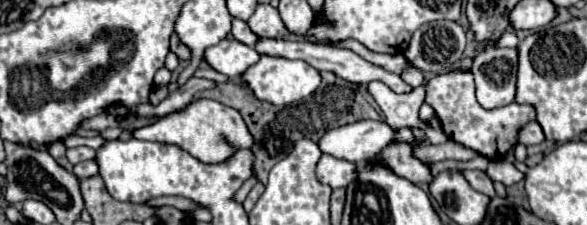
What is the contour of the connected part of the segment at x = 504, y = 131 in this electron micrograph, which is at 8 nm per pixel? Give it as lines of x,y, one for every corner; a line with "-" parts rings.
453,68
445,74
437,74
425,82
425,92
427,92
425,102
435,110
435,116
439,118
443,132
453,142
467,146
489,160
503,160
509,148
517,144
519,130
527,122
535,120
535,108
517,102
511,102
495,110
483,110
483,106
479,106
475,98
475,84
471,70

